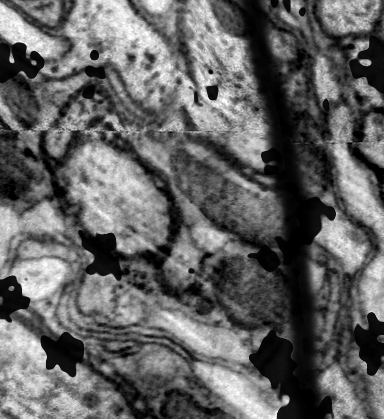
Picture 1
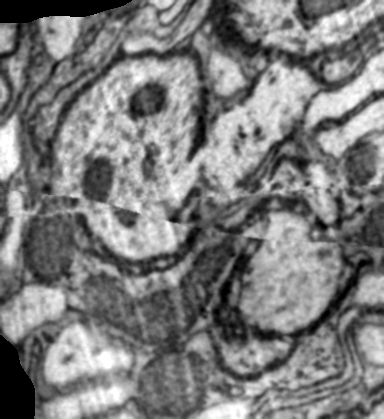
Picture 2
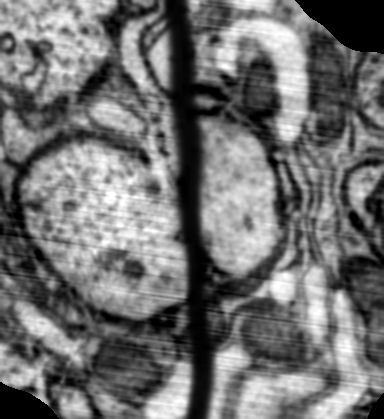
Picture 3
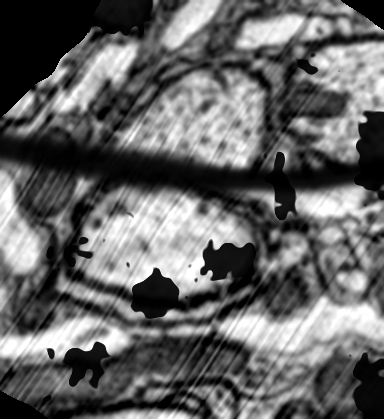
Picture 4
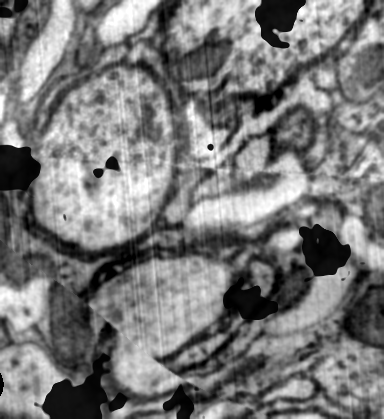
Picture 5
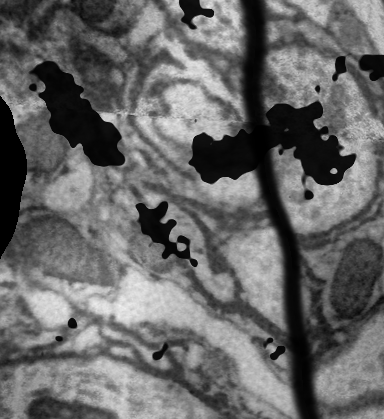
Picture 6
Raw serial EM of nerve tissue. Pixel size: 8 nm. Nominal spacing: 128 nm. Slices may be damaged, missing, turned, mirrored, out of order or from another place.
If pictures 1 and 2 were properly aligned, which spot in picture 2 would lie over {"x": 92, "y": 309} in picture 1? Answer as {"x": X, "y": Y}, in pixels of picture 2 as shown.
{"x": 337, "y": 372}

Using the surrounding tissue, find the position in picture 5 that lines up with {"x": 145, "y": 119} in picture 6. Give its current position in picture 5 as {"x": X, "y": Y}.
{"x": 290, "y": 176}

